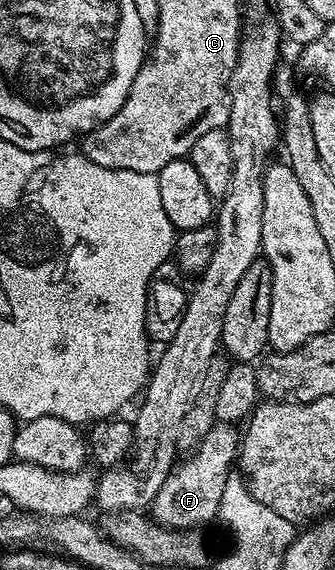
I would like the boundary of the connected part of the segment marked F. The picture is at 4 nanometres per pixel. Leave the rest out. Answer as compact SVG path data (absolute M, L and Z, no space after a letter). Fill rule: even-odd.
M216 424L201 440L201 444L190 451L187 458L169 472L161 492L153 499L149 514L160 526L172 530L191 530L206 522L216 521L219 508L223 504L225 484L233 477L233 467L239 456L241 434L234 425ZM232 466L232 470L231 470Z

